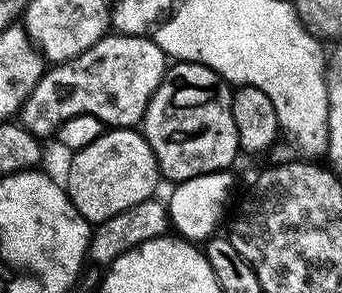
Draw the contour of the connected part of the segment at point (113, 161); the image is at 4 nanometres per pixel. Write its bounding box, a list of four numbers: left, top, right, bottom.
[65,128,161,226]

